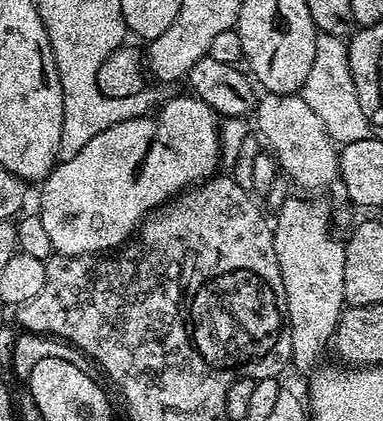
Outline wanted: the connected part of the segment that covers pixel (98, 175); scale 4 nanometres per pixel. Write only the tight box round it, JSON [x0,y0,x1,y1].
[37,97,220,256]

